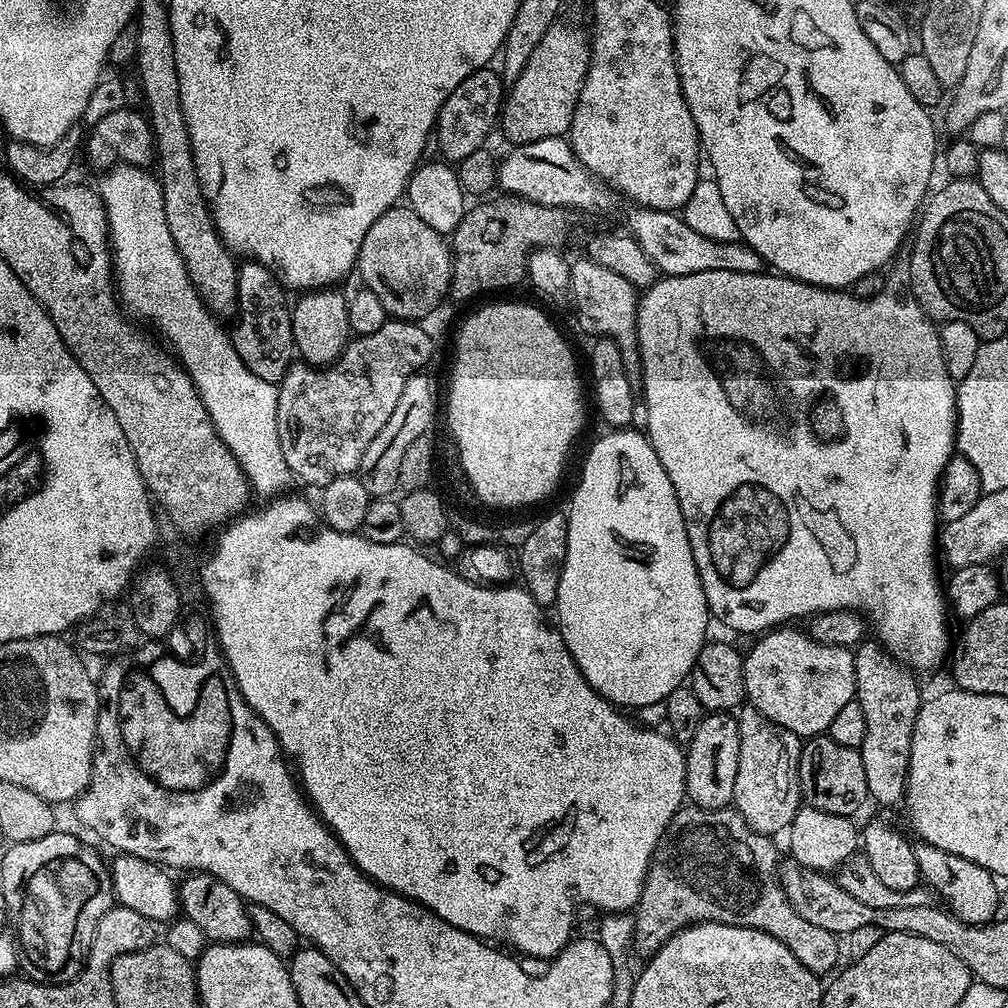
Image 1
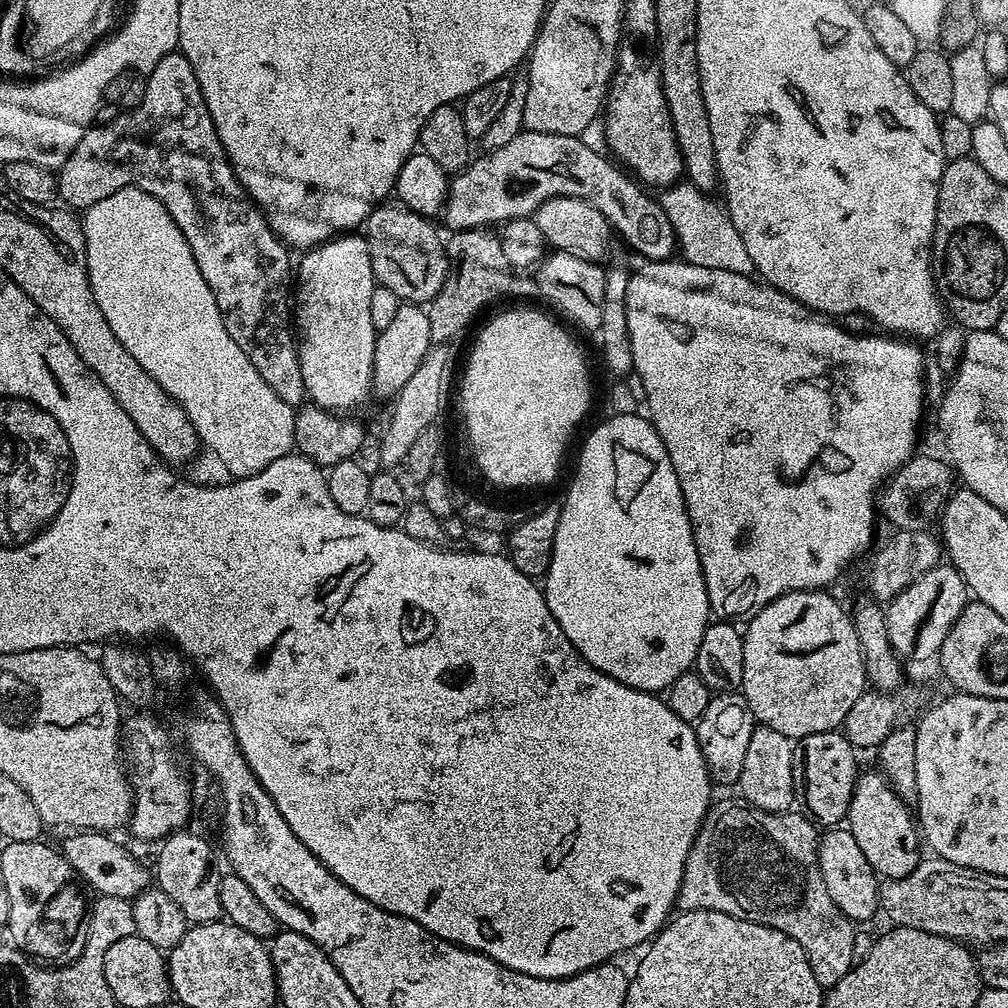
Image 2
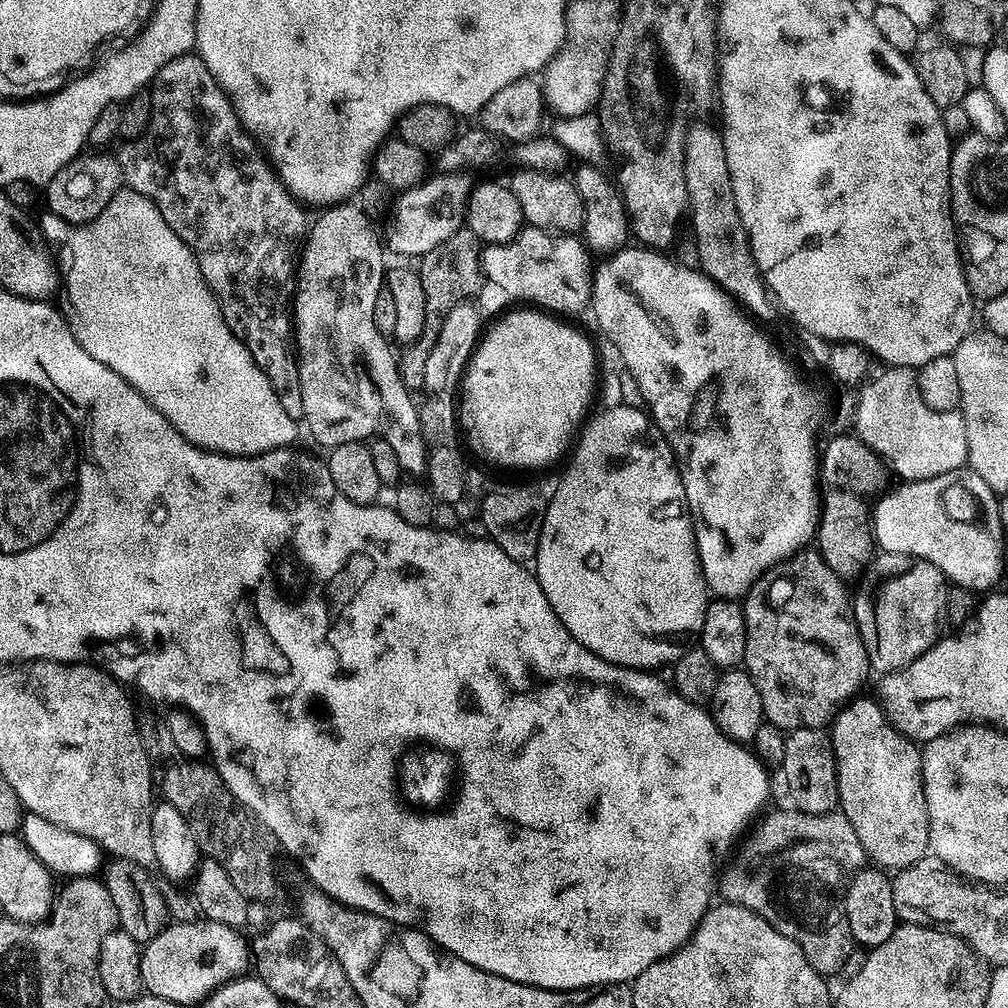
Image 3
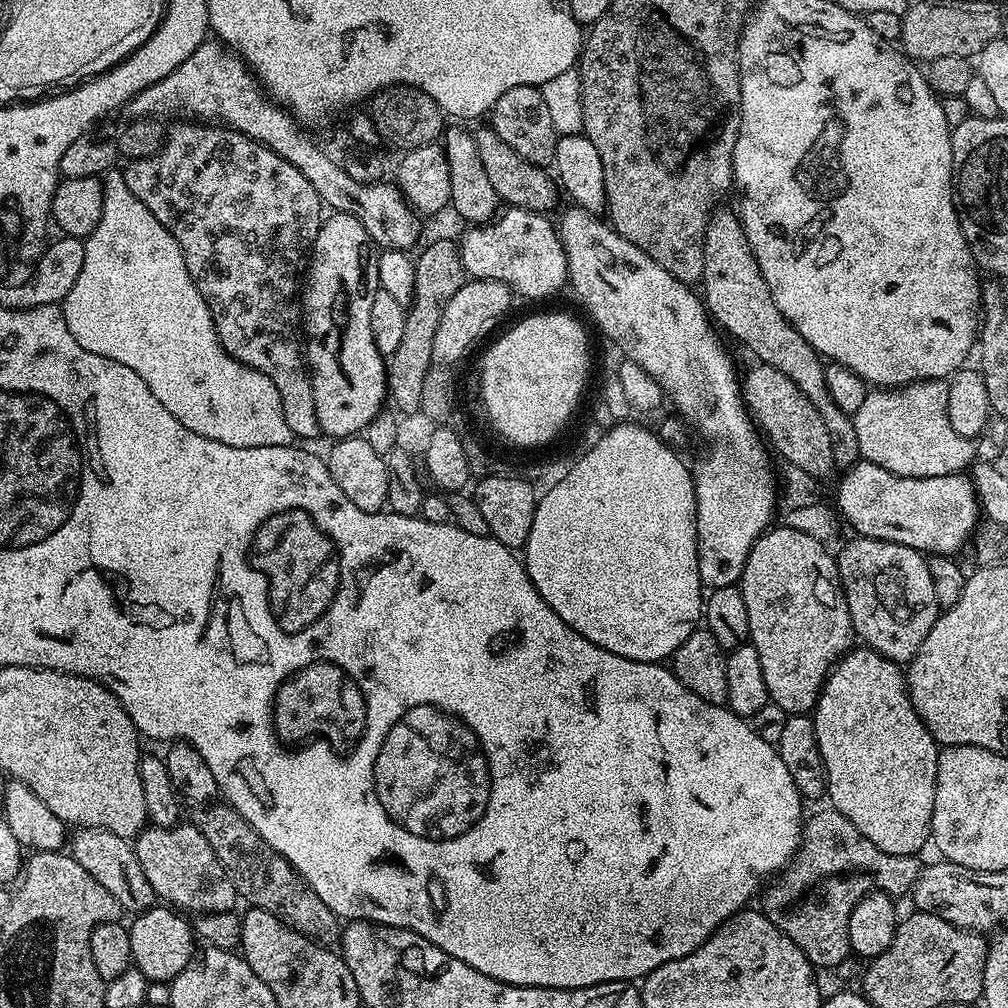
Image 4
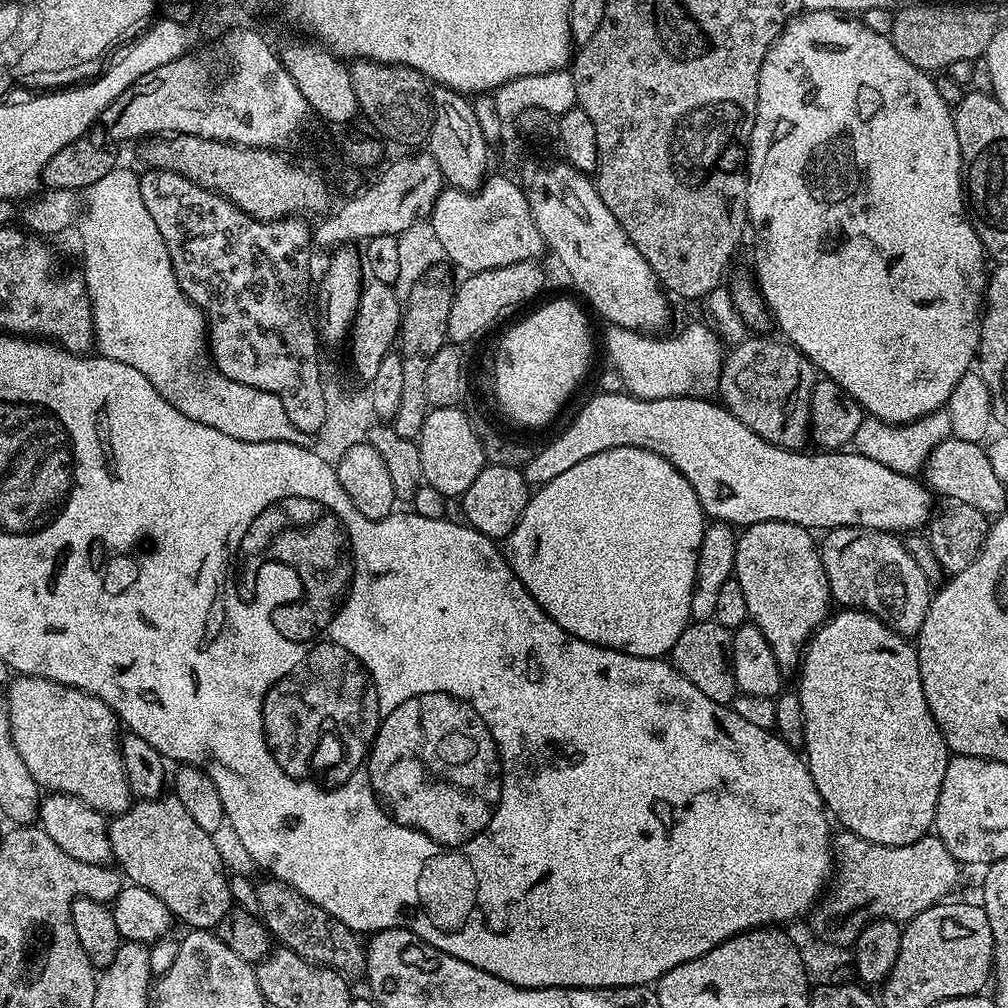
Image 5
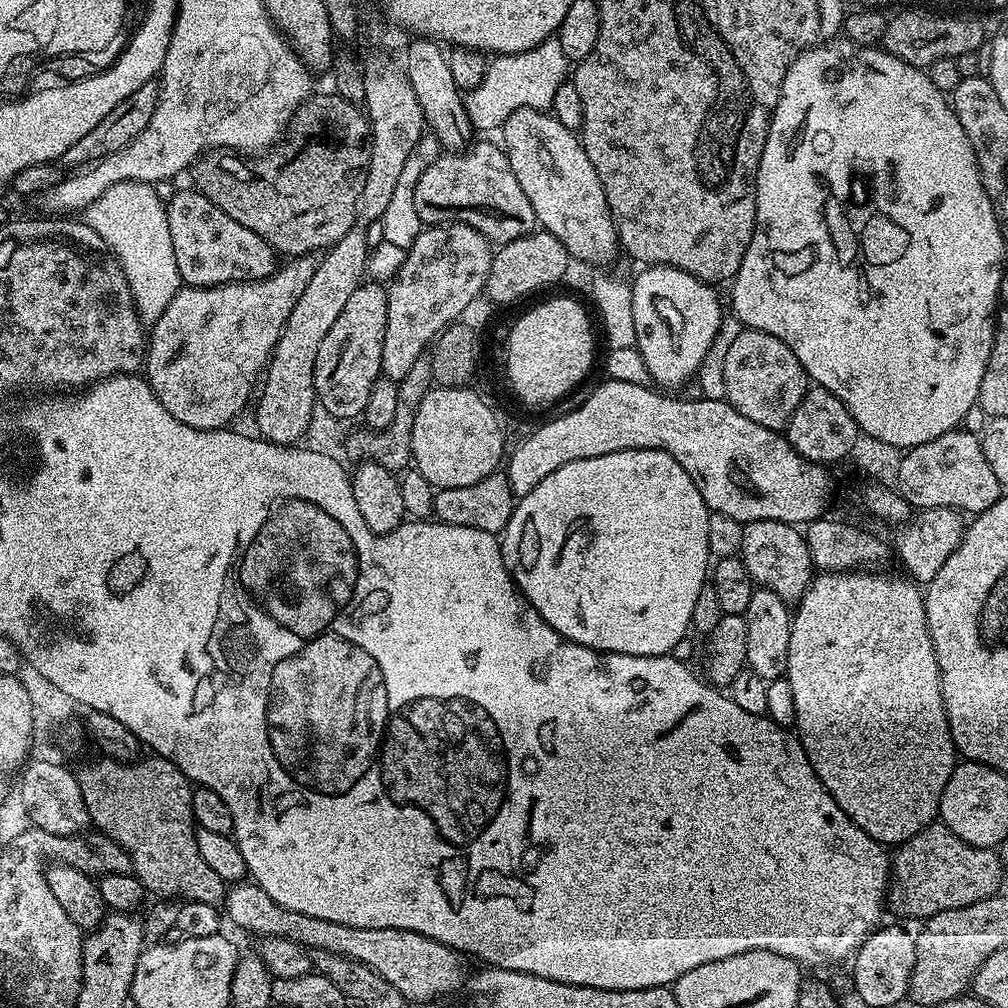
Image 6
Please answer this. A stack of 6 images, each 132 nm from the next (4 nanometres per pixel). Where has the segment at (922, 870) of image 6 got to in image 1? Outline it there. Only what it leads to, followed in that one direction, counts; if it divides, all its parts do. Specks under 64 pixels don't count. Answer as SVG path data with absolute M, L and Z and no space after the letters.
M681 806L656 847L644 879L644 890L635 907L635 951L644 952L643 954L654 953L670 937L692 924L729 924L762 930L778 938L778 942L782 942L782 946L786 946L786 950L790 950L790 954L794 954L794 958L798 958L798 962L802 962L806 970L817 974L828 971L831 973L841 963L840 956L842 960L841 941L830 930L822 930L822 926L813 926L806 922L806 918L802 918L802 914L798 914L798 910L794 910L794 906L786 898L780 885L778 863L776 864L776 842L773 837L754 831L735 807Z

